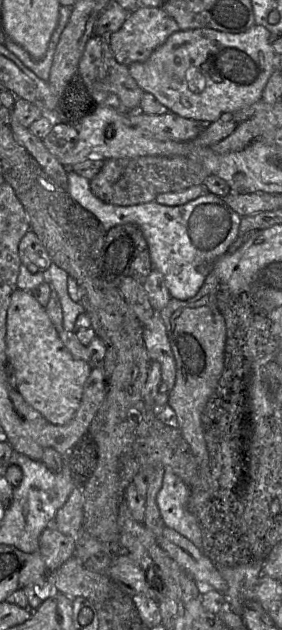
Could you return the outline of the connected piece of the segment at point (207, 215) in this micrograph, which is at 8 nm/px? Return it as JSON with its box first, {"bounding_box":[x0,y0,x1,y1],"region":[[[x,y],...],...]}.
{"bounding_box":[66,172,242,300],"region":[[[68,172],[66,187],[70,196],[90,211],[108,231],[120,224],[134,224],[140,228],[147,242],[152,266],[159,271],[171,298],[187,300],[194,297],[204,283],[213,262],[226,254],[240,236],[242,216],[232,210],[222,197],[206,192],[180,206],[165,206],[156,201],[117,206],[103,202],[90,189],[90,180]]]}

